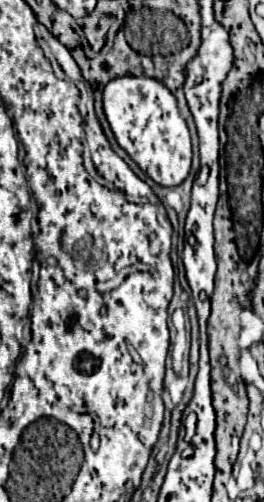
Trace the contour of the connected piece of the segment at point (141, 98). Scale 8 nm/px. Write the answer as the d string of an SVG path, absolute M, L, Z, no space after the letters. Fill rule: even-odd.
M143 75L115 77L103 89L103 109L119 147L127 151L127 155L141 167L141 171L147 177L151 177L155 183L163 187L177 187L187 179L191 171L191 157L193 157L191 135L185 119L179 113L177 97L167 89L167 85L163 85L163 81L155 77L143 77Z

